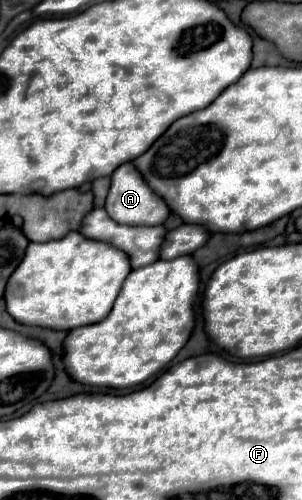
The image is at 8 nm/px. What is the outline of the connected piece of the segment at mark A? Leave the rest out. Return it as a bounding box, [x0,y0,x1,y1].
[104,162,170,226]

